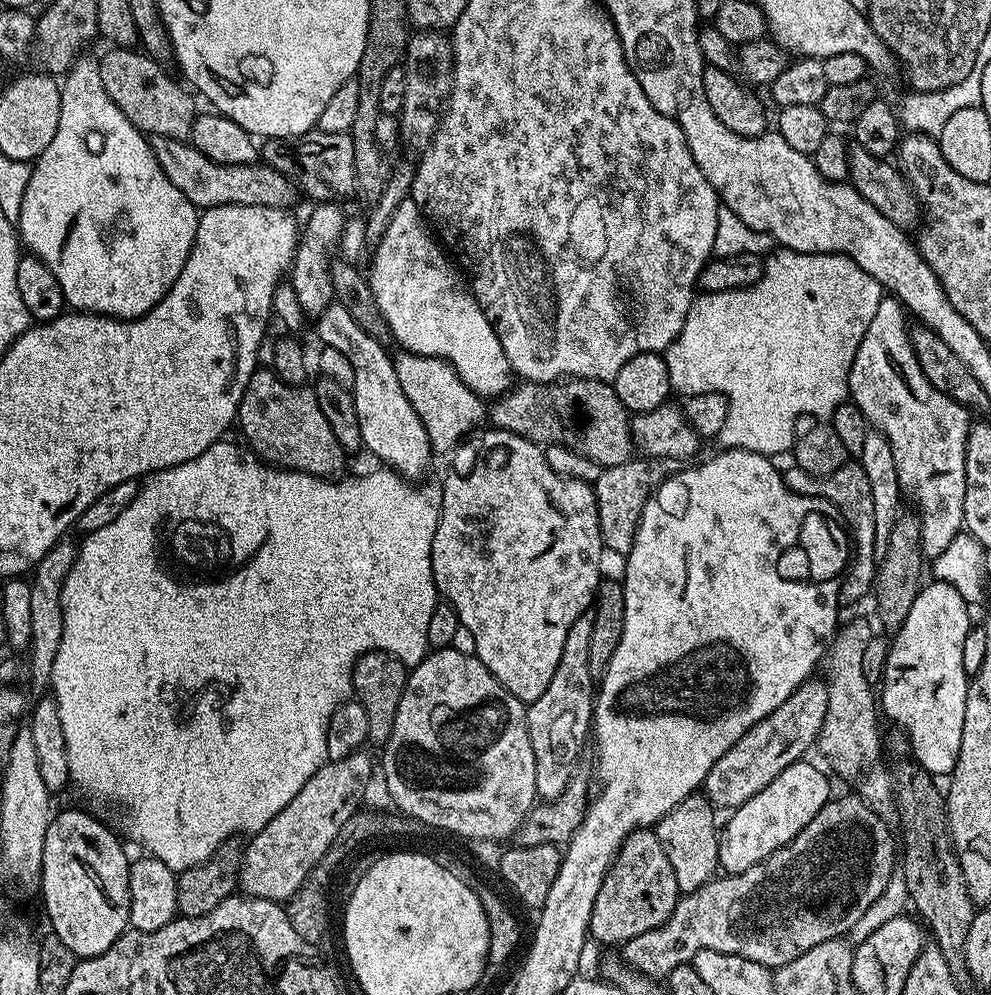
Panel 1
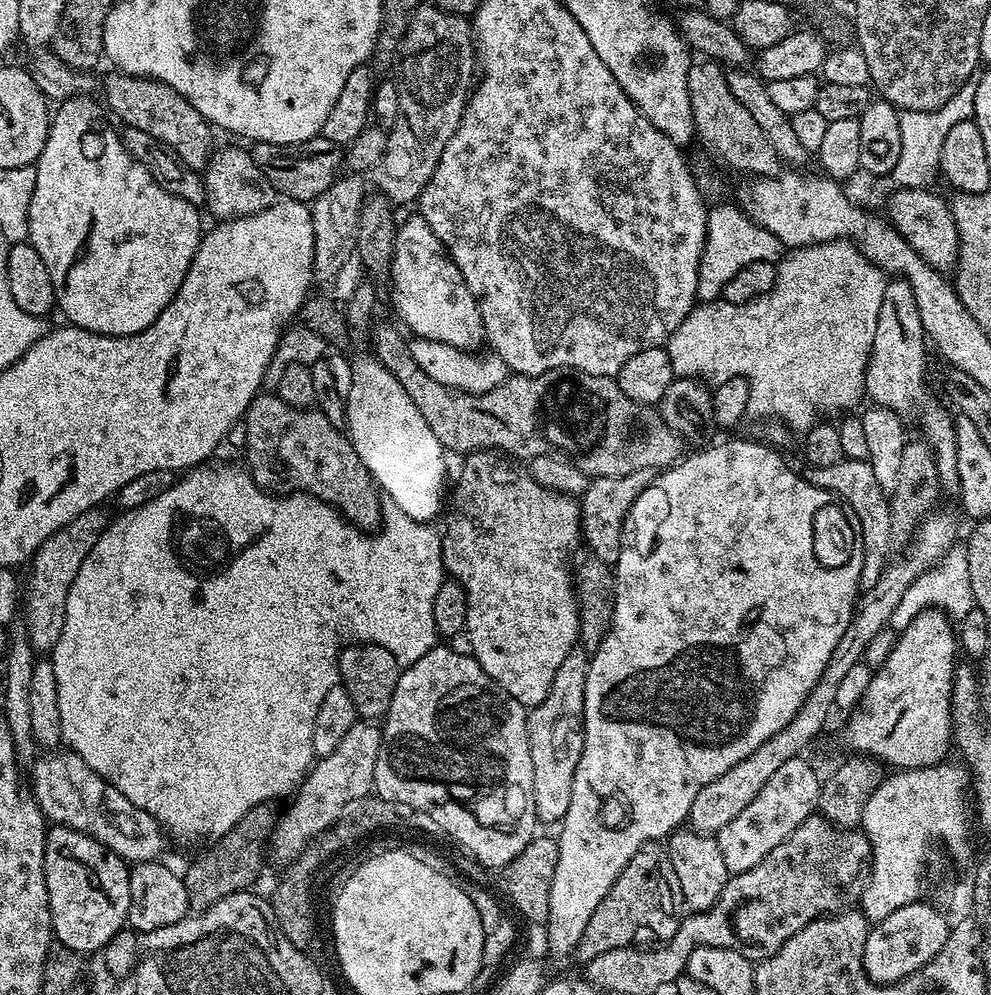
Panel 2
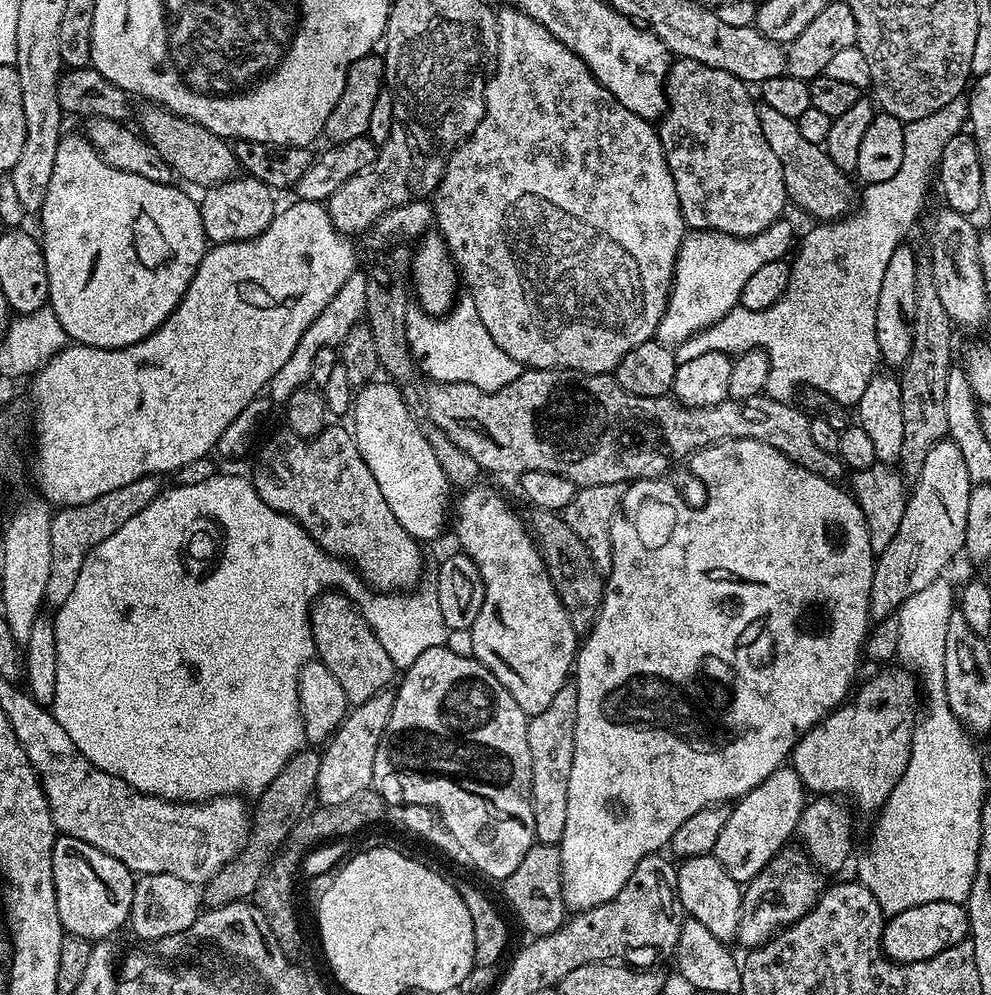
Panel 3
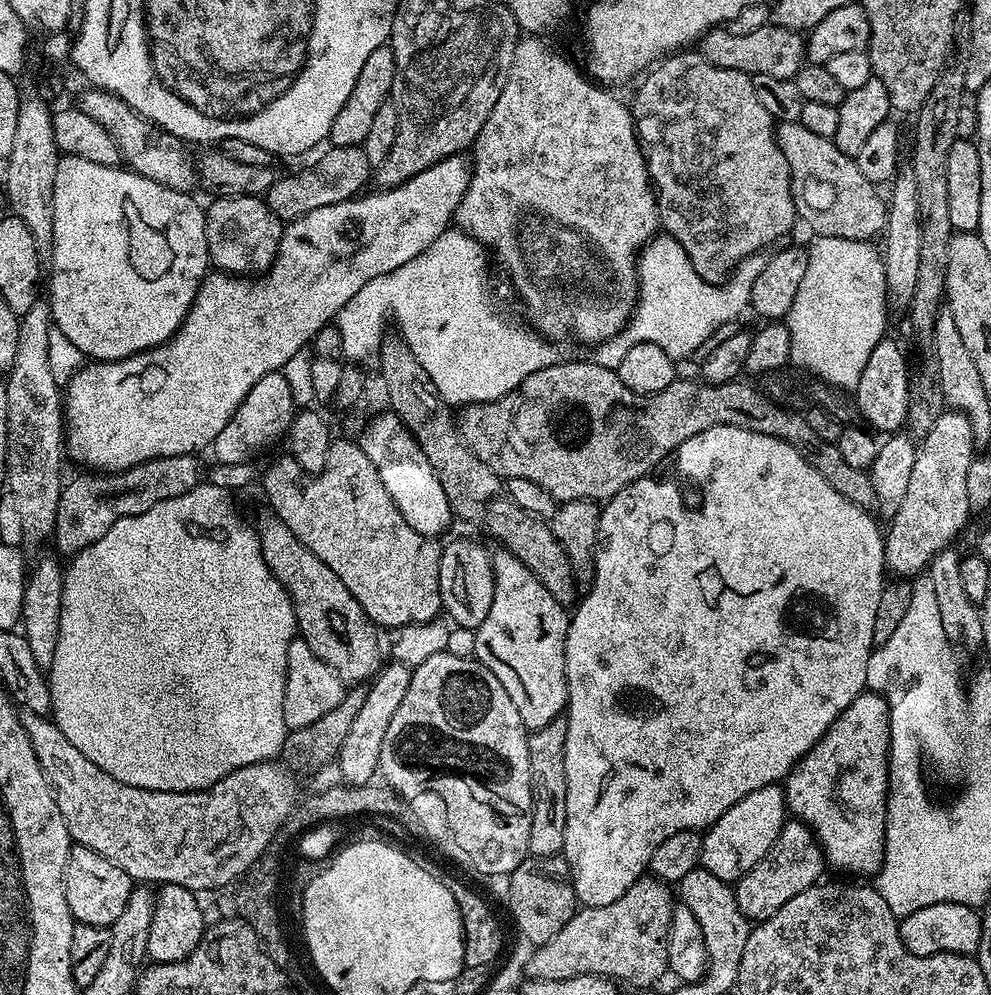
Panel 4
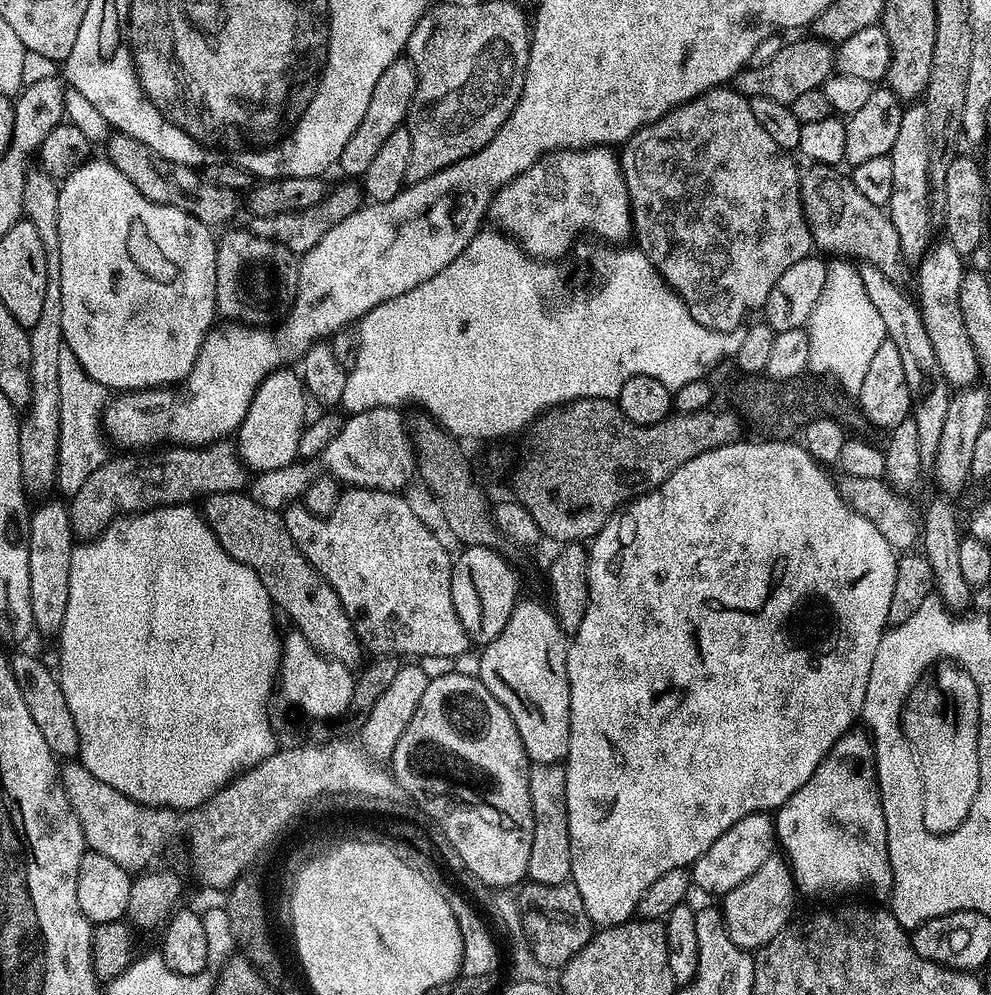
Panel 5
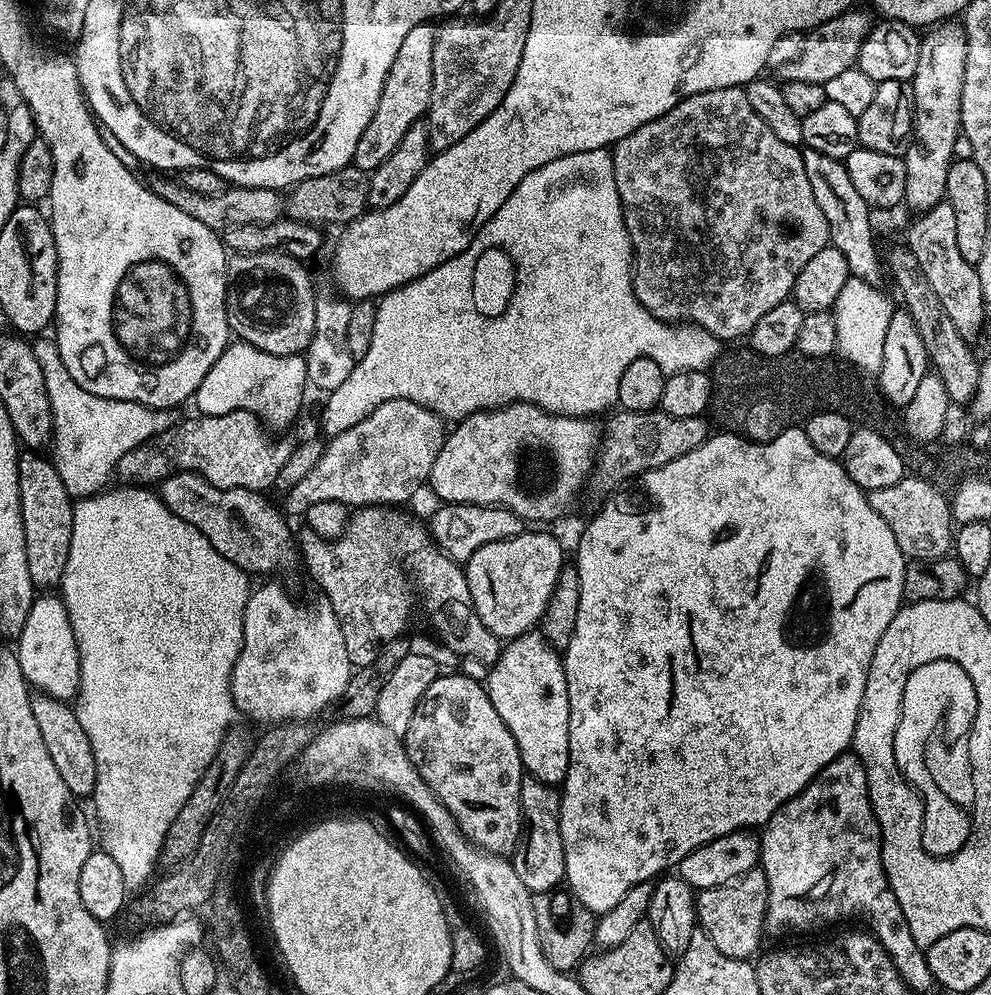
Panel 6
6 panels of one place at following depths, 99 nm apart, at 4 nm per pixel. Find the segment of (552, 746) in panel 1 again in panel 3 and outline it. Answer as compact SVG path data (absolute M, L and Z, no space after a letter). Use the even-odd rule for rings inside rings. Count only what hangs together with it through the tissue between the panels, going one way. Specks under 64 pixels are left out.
M569 682L554 694L550 706L528 722L528 745L530 746L530 790L534 810L536 839L542 844L559 845L562 832L566 830L566 798L570 798L570 766L574 766L574 726L578 722L578 694L575 683Z

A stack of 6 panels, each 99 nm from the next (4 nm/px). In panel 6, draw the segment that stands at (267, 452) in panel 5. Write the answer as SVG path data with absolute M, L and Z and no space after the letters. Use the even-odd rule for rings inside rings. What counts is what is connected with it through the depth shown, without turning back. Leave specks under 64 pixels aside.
M232 342L220 355L218 362L210 366L206 378L202 378L194 397L195 411L202 416L221 416L234 410L246 410L259 416L265 425L273 429L284 428L295 422L304 404L304 388L307 384L308 371L303 355L266 354L253 344Z

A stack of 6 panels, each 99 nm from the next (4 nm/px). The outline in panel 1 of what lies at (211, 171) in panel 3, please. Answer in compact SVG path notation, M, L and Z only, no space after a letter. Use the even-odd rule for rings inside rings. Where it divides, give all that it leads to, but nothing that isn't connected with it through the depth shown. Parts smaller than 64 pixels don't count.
M116 46L110 48L110 51L104 56L99 57L99 73L106 94L110 95L114 104L126 114L126 118L130 119L131 124L145 135L170 137L183 141L189 139L198 112L191 96L163 71L165 69L159 63L149 58L145 53L134 51L136 50L132 48Z

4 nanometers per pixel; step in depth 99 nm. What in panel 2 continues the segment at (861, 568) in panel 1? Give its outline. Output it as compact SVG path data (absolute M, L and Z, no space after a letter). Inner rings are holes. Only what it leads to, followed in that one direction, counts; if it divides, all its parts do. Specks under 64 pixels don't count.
M845 458L842 462L838 462L838 466L805 467L802 474L814 486L842 497L854 510L854 514L858 514L858 522L862 526L862 550L864 551L860 591L863 593L870 590L870 586L876 585L878 578L882 578L884 567L888 565L894 552L890 542L889 493L884 492L882 486L878 486L878 477L874 474L872 467L868 465L867 460Z

